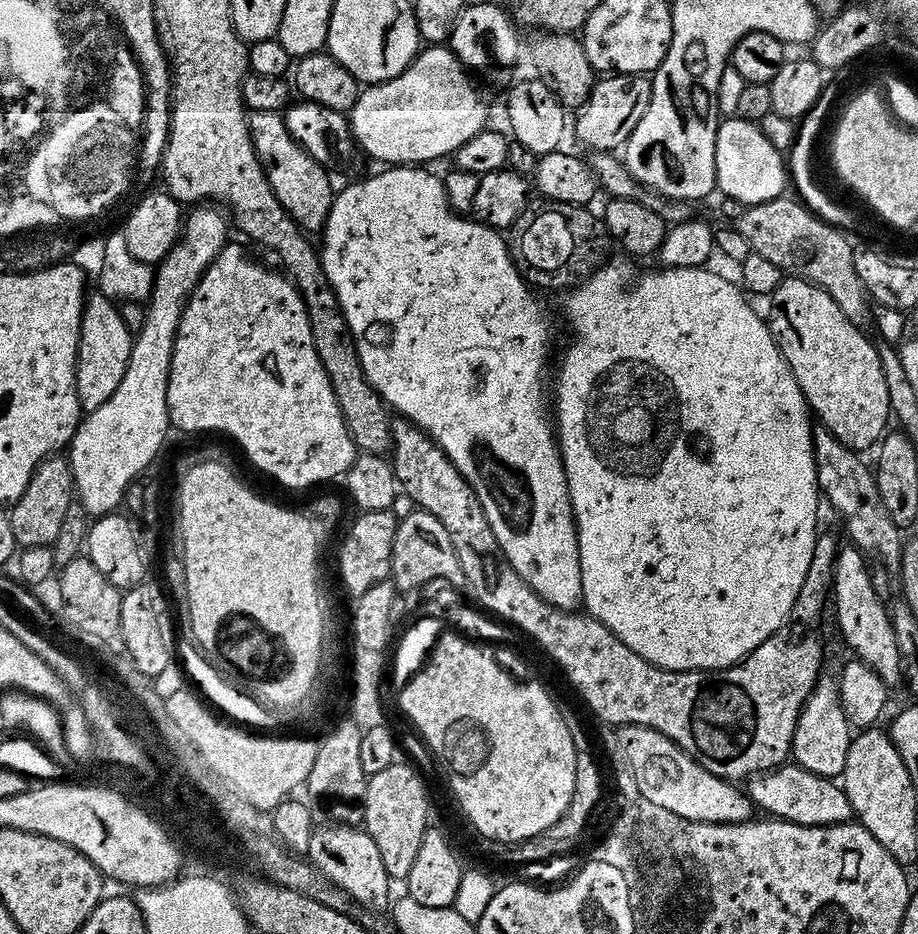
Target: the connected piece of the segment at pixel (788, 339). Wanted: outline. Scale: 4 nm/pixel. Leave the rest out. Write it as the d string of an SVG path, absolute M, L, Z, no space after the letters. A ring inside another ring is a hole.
M784 278L778 290L772 292L770 303L772 305L769 306L768 312L766 311L767 326L781 354L784 355L784 361L790 366L815 419L847 448L871 449L885 435L889 427L888 420L890 424L886 378L882 378L882 362L876 353L875 343L868 341L864 337L865 333L856 328L854 322L846 318L846 314L842 314L838 302L834 302L830 294L826 294L818 285L811 284L808 280Z

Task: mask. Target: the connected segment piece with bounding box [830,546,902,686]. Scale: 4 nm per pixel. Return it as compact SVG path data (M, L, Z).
M855 546L841 547L836 554L836 569L832 575L831 599L836 600L836 624L840 627L840 636L853 648L855 659L863 664L869 664L878 675L883 678L885 684L895 686L901 683L900 655L898 654L898 642L894 642L894 630L892 629L892 617L886 604L879 600L870 586L870 564L865 553Z

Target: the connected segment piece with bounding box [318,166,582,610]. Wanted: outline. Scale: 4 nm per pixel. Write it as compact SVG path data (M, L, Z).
M388 166L383 170L385 172L376 172L373 176L368 176L365 180L356 180L353 184L348 184L344 189L335 193L332 205L330 206L330 214L326 218L324 227L322 229L322 237L324 236L324 245L319 245L318 251L320 254L320 261L322 262L322 270L326 270L326 278L328 279L328 287L334 290L334 294L340 303L340 309L344 315L344 323L346 330L352 335L353 340L356 341L356 349L358 350L358 358L362 362L362 370L368 379L368 385L378 393L385 404L393 413L399 414L403 419L412 421L416 427L423 430L433 442L438 445L443 452L450 458L450 462L454 462L454 466L466 478L466 482L478 494L478 502L482 502L482 510L486 510L486 518L490 522L490 530L494 530L494 538L498 542L500 551L503 552L504 557L510 562L510 566L514 566L514 570L527 582L530 587L544 601L552 604L556 608L563 608L565 610L576 610L582 604L582 566L580 565L580 543L576 537L576 517L572 514L572 499L568 493L568 479L564 473L564 463L560 457L560 449L556 433L554 431L553 421L550 419L550 400L544 397L544 375L548 372L548 351L551 350L552 344L552 324L548 321L548 312L544 309L544 304L535 296L537 293L533 291L527 280L521 276L519 270L514 266L512 256L508 253L508 245L505 237L501 235L497 229L488 228L485 224L480 223L475 218L469 218L467 215L459 212L453 212L452 207L448 204L446 198L446 190L444 189L443 179L439 175L435 176L432 172L427 172L427 167L424 166Z

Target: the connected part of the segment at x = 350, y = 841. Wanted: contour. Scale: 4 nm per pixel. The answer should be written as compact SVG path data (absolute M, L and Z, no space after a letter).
M339 822L317 825L311 834L306 853L307 860L328 881L351 894L353 899L378 911L388 907L392 881L386 874L378 846L362 828Z

